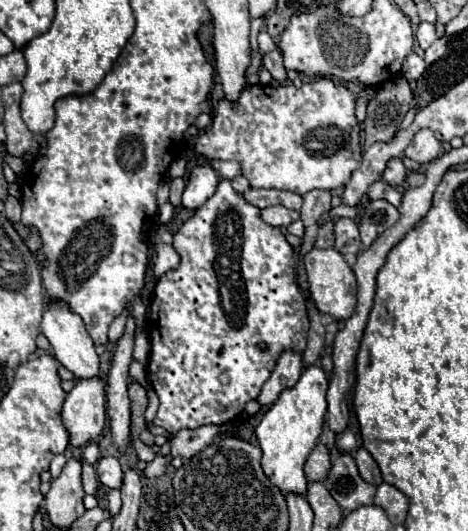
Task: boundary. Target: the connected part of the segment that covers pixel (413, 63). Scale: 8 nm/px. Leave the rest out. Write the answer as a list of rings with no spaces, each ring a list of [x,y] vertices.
[[[413,52],[406,58],[401,70],[401,76],[407,80],[418,80],[425,73],[427,67],[428,65],[425,63],[423,57]]]

